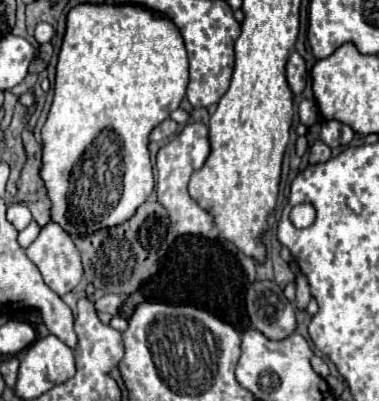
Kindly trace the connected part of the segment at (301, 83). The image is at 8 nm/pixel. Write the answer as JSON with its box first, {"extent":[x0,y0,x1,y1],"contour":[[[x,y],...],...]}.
{"extent":[286,52,306,96],"contour":[[[294,52],[286,64],[286,78],[288,78],[290,90],[294,92],[294,96],[302,94],[302,90],[306,88],[306,66],[298,52]]]}

